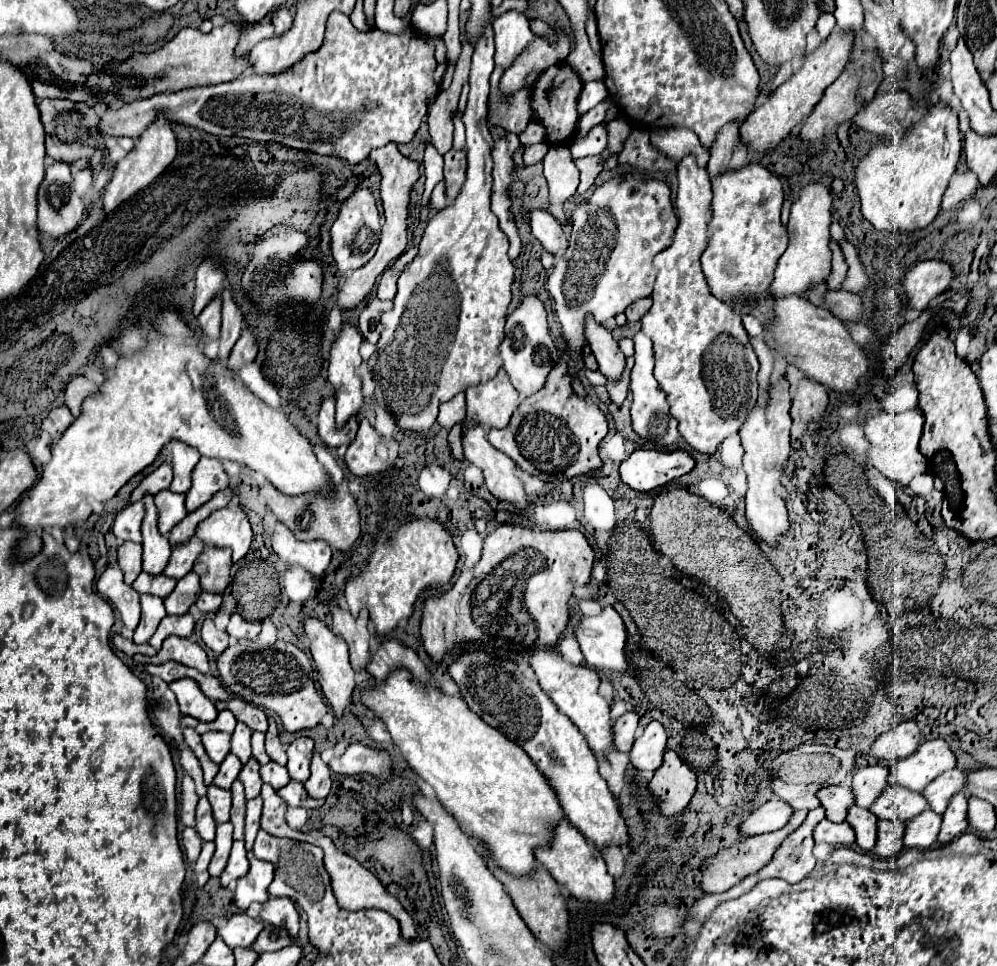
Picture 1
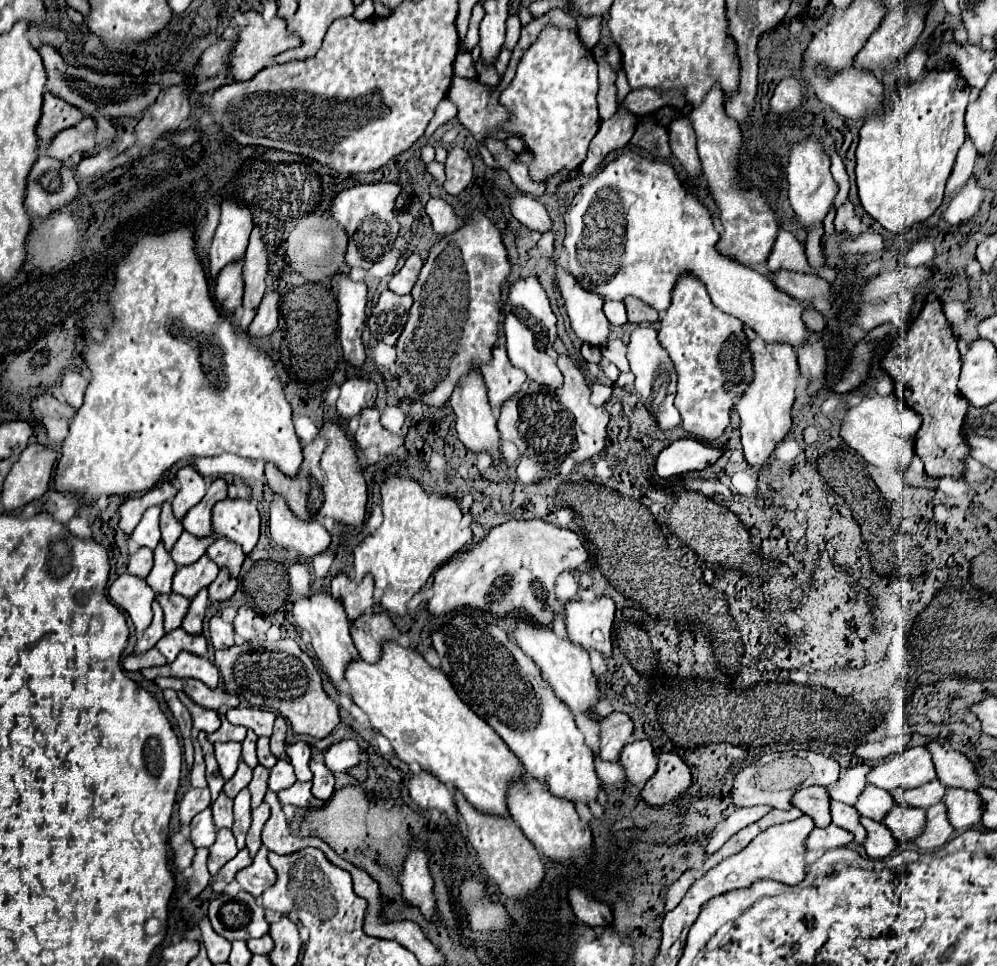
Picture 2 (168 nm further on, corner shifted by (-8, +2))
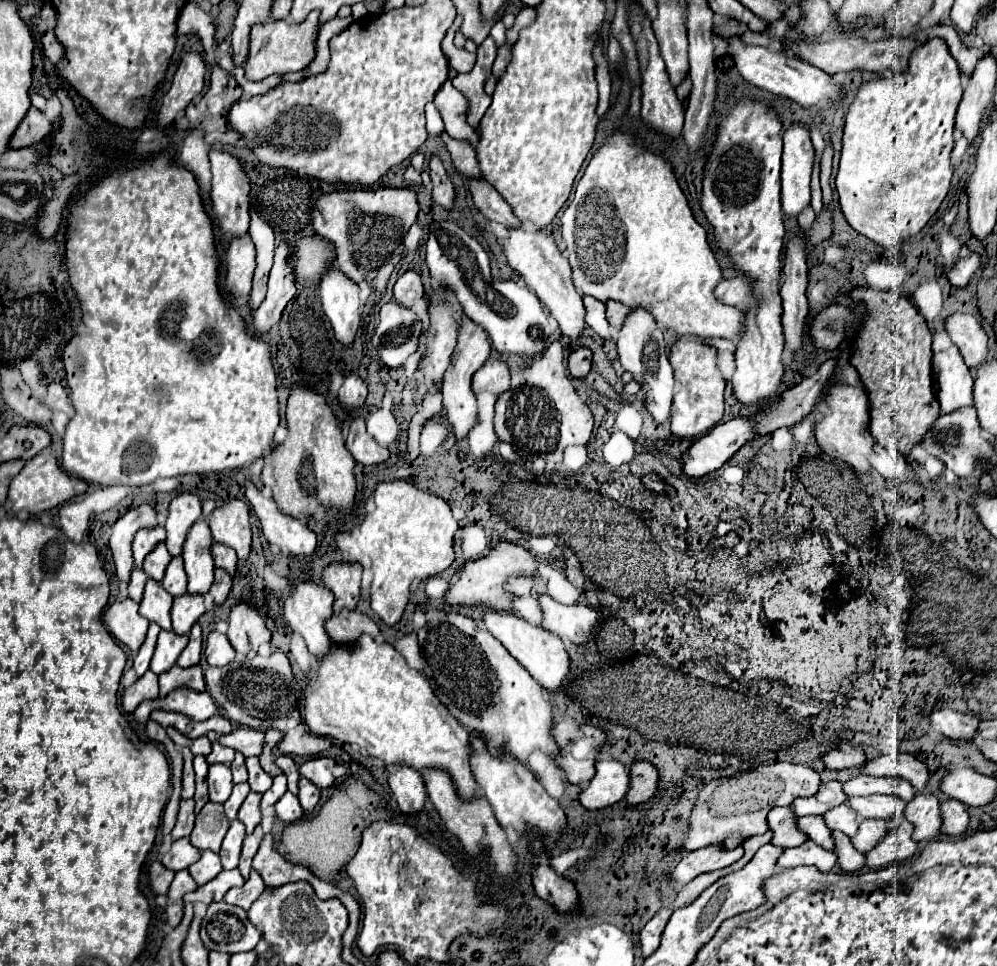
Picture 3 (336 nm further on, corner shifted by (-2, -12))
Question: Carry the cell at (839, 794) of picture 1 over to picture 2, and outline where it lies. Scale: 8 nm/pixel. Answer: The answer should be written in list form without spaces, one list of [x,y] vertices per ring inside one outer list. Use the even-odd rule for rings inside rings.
[[[809,786],[809,788],[801,788],[795,796],[793,796],[793,804],[797,808],[801,808],[807,816],[811,816],[815,820],[815,826],[825,828],[831,824],[829,820],[829,794],[827,788],[823,786]]]

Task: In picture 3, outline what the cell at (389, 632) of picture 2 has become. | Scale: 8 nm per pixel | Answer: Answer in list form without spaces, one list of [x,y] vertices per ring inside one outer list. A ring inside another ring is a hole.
[[[341,610],[341,614],[333,614],[329,622],[325,622],[325,628],[335,644],[353,644],[361,634],[369,634],[375,640],[381,636],[377,624],[357,610]]]

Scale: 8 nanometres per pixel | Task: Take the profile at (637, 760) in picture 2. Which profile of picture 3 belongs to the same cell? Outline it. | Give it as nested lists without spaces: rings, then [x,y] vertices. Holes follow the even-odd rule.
[[[599,760],[595,762],[595,776],[583,786],[579,802],[587,810],[599,810],[613,806],[625,798],[629,788],[629,770],[617,760]]]

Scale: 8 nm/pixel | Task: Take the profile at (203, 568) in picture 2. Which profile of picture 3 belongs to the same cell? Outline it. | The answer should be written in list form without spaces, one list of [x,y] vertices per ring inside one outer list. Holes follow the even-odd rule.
[[[185,594],[173,600],[171,618],[173,618],[173,630],[175,634],[189,634],[191,626],[199,620],[199,616],[205,612],[205,604],[201,594]]]

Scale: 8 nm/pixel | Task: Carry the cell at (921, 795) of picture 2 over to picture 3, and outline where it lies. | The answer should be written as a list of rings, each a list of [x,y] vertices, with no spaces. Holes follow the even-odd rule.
[[[867,796],[867,798],[847,798],[845,802],[855,810],[861,818],[895,818],[903,820],[905,802],[895,796]]]

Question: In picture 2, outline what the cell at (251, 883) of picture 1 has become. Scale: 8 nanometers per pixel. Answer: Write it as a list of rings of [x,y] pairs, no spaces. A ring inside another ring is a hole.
[[[265,846],[255,854],[251,866],[237,872],[237,882],[253,898],[259,898],[269,886],[275,884],[275,880],[277,880],[277,872],[273,872],[273,866],[267,860],[267,848]]]

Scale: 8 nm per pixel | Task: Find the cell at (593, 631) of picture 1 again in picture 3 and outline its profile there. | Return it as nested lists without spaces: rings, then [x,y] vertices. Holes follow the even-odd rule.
[[[541,594],[539,606],[543,610],[543,626],[571,644],[587,644],[593,628],[599,624],[599,614],[585,604],[567,606]]]

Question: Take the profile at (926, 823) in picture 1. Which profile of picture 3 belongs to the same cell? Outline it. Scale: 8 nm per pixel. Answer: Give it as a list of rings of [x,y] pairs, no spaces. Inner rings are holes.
[[[863,820],[859,824],[857,834],[851,838],[851,844],[859,852],[867,852],[867,850],[871,850],[885,836],[887,828],[889,828],[887,820]]]

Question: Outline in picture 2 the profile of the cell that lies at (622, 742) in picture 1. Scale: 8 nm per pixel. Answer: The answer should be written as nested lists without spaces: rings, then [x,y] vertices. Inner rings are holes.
[[[613,712],[601,720],[601,752],[603,760],[619,760],[621,748],[633,736],[633,720],[623,712]]]

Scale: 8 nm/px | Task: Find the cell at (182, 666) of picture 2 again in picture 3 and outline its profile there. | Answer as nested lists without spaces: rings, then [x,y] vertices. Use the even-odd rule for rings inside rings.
[[[179,688],[173,690],[167,698],[157,698],[151,702],[143,702],[139,710],[133,712],[137,724],[145,724],[149,720],[151,710],[169,710],[169,712],[179,712],[195,722],[203,722],[211,716],[217,714],[217,706],[209,692],[193,692],[189,688]]]

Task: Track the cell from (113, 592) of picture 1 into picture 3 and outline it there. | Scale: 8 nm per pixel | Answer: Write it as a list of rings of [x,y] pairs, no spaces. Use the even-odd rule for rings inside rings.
[[[131,598],[123,602],[115,602],[105,610],[105,626],[111,630],[111,634],[125,644],[129,650],[137,652],[145,640],[149,622],[139,616],[139,604],[135,604]]]

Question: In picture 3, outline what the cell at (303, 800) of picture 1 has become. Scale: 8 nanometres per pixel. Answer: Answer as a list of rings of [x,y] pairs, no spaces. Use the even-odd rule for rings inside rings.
[[[285,792],[279,798],[279,802],[275,804],[275,812],[287,824],[291,824],[291,822],[295,822],[295,820],[299,820],[303,816],[303,808],[301,808],[297,796],[293,796],[291,792]]]

